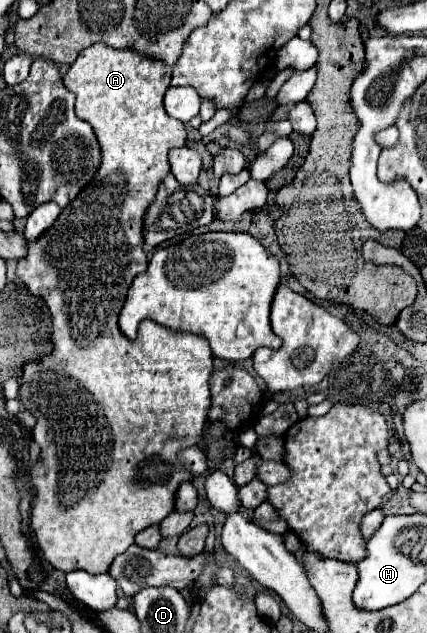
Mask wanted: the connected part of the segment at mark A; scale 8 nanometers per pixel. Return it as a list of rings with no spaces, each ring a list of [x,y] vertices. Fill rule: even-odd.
[[[105,42],[93,44],[91,48],[85,48],[77,56],[77,60],[71,64],[67,74],[63,76],[63,82],[77,96],[77,102],[75,102],[77,116],[93,126],[93,130],[99,138],[99,144],[101,144],[103,160],[101,160],[101,166],[99,166],[95,180],[71,202],[71,206],[61,210],[53,228],[49,228],[37,242],[29,242],[29,254],[25,258],[21,258],[17,264],[17,274],[27,284],[29,292],[33,296],[41,296],[45,300],[45,304],[49,306],[51,316],[53,316],[53,328],[55,328],[55,334],[51,334],[51,342],[55,346],[53,354],[45,356],[43,360],[25,364],[19,394],[21,394],[23,406],[37,418],[33,438],[41,446],[41,460],[39,460],[39,464],[35,464],[31,468],[31,476],[29,476],[31,486],[37,490],[37,496],[33,498],[31,528],[37,536],[37,542],[39,542],[39,548],[43,550],[45,560],[49,560],[55,568],[59,568],[63,572],[71,572],[71,570],[87,570],[89,574],[107,572],[111,562],[135,542],[137,532],[141,532],[143,528],[147,528],[151,524],[159,524],[167,514],[171,514],[175,510],[177,488],[183,482],[193,482],[191,474],[187,474],[187,468],[183,468],[177,454],[179,454],[179,450],[185,450],[185,448],[193,446],[195,442],[199,442],[203,438],[203,430],[207,426],[207,412],[211,406],[209,380],[211,380],[211,374],[215,370],[213,368],[213,352],[209,348],[209,342],[203,336],[195,336],[195,334],[187,334],[187,332],[173,332],[173,330],[149,319],[145,319],[139,324],[135,340],[125,338],[117,326],[119,282],[129,282],[131,278],[135,278],[135,274],[131,276],[133,270],[137,270],[137,274],[139,274],[141,266],[147,266],[147,254],[143,250],[143,214],[145,214],[147,206],[151,204],[151,200],[155,198],[159,182],[169,174],[169,160],[167,160],[169,150],[183,146],[185,138],[187,138],[185,124],[171,118],[163,108],[163,96],[165,96],[165,90],[169,88],[169,80],[171,80],[171,68],[163,66],[163,62],[159,62],[159,58],[147,58],[147,56],[135,54],[133,50],[115,50],[115,48],[107,46]],[[113,266],[123,266],[123,272],[117,274],[117,278],[113,278]]]

